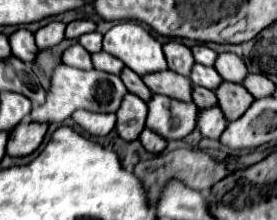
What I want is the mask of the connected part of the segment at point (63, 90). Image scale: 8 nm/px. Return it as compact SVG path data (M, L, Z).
M64 63L56 65L50 77L50 89L46 93L46 103L40 107L34 107L30 111L32 121L44 121L44 123L54 123L54 121L64 121L68 119L76 109L86 109L94 113L116 113L120 107L120 101L126 93L126 87L118 79L118 75L110 75L98 69L74 69Z

